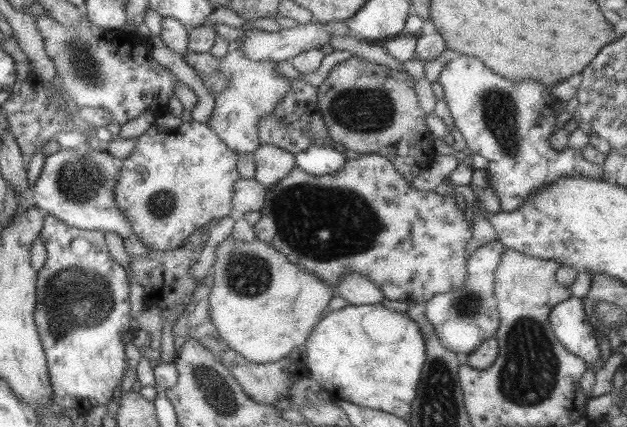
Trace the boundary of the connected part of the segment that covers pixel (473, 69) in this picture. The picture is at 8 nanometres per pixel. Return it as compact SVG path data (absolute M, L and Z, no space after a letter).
M453 55L444 63L440 74L440 85L444 92L444 102L452 117L453 126L458 129L471 154L478 154L488 161L485 171L489 186L499 199L499 209L502 212L518 209L526 195L562 179L562 177L588 177L601 179L605 177L603 167L592 164L582 158L581 151L564 147L562 151L550 148L549 137L554 131L556 117L553 114L554 100L550 97L548 87L540 87L532 81L512 83L504 77L488 71L478 59L466 55Z

